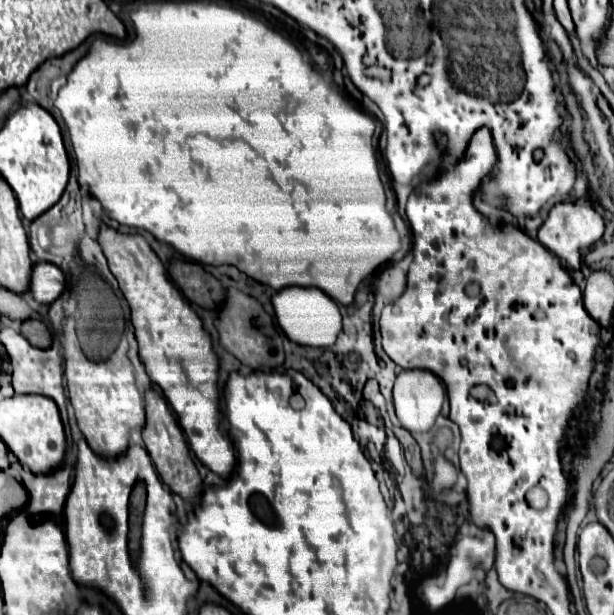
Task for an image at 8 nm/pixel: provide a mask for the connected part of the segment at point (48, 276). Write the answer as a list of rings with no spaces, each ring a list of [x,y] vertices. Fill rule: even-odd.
[[[36,263],[30,275],[28,291],[38,303],[50,305],[64,289],[64,273],[52,263]]]

